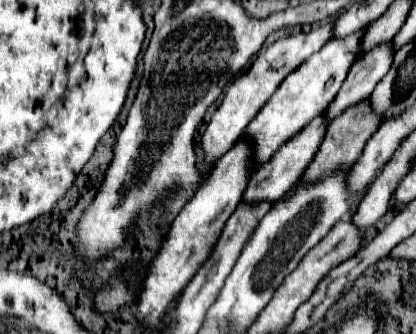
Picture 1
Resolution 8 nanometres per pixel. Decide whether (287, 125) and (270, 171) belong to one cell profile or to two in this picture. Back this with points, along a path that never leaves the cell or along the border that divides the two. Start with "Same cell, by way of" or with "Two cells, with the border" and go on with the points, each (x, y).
Two cells, with the border (262, 165), (268, 162), (272, 155), (275, 155), (287, 140), (297, 136), (314, 119)

